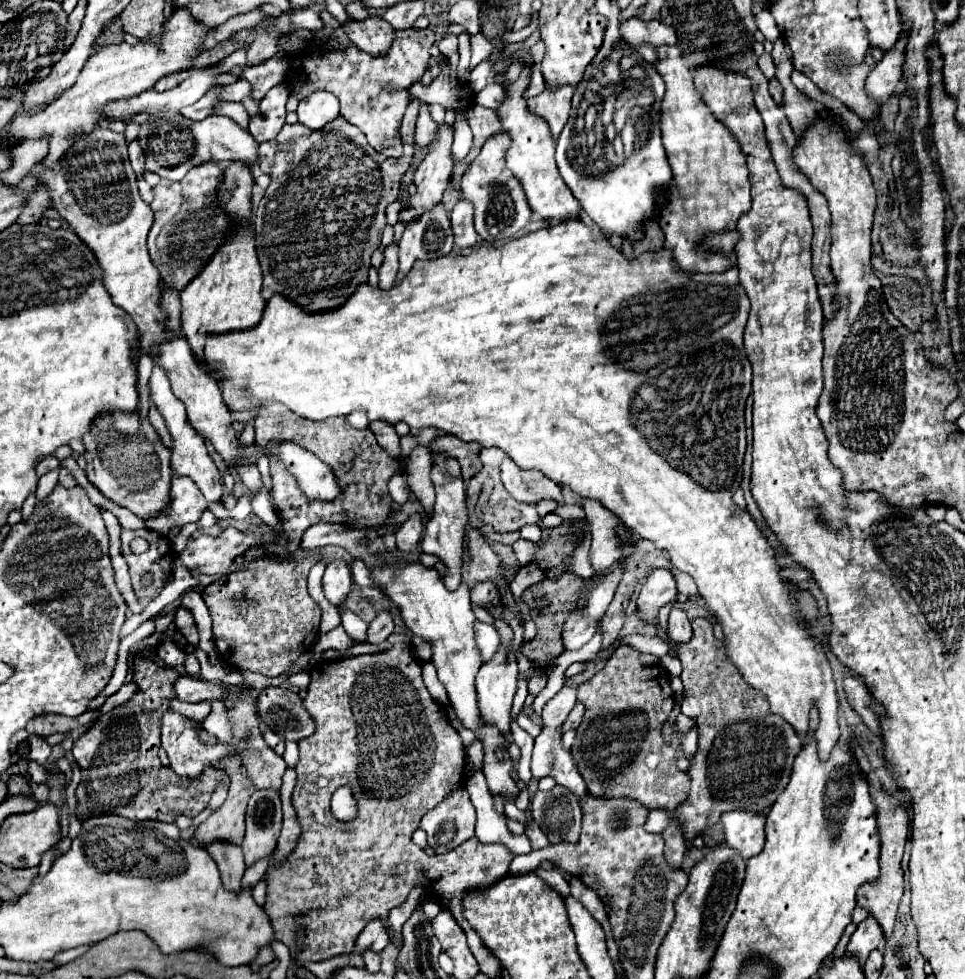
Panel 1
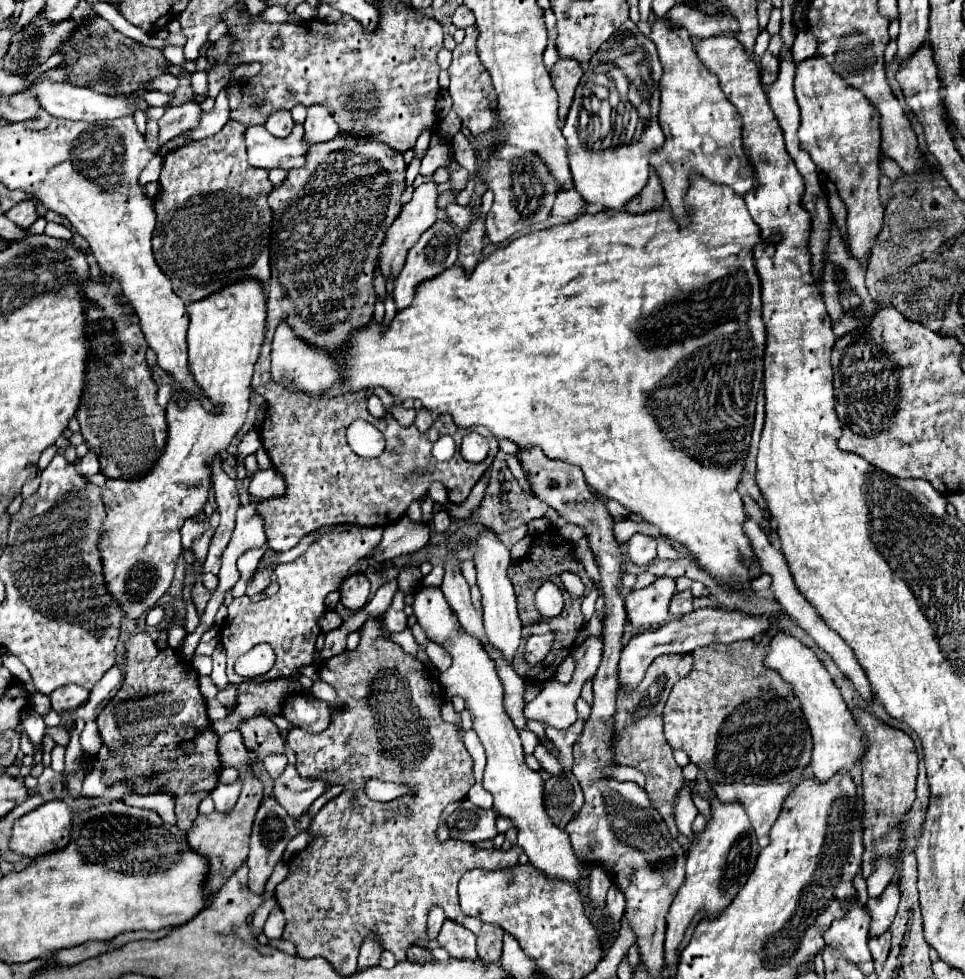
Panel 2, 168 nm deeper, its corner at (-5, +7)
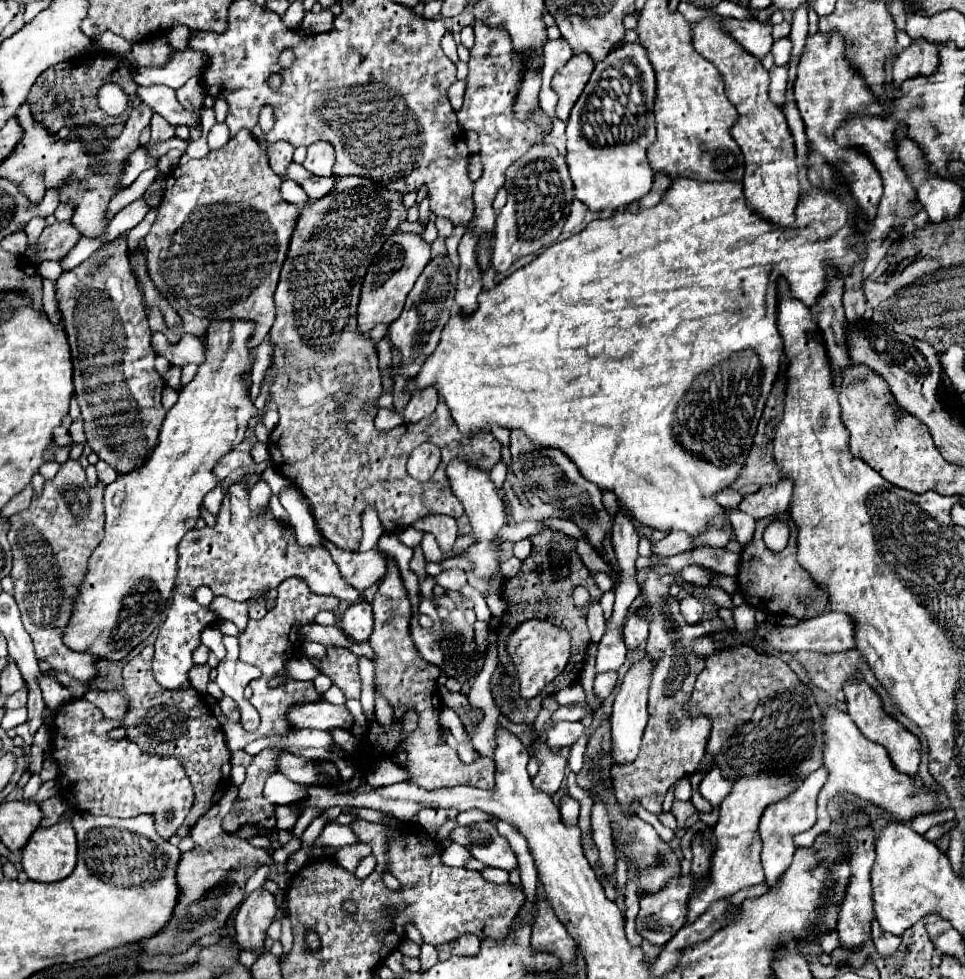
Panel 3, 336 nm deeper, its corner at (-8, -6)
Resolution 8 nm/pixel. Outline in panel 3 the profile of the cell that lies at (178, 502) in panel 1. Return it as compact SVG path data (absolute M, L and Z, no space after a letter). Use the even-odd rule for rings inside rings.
M210 321L206 335L202 337L206 359L198 365L196 377L182 387L178 403L166 413L158 445L150 455L150 461L146 461L146 465L138 471L118 475L114 483L106 485L104 539L88 559L88 575L74 605L72 621L64 633L64 643L70 649L90 651L102 659L120 661L144 639L148 639L148 635L162 621L178 575L178 543L188 531L194 529L200 517L200 505L204 495L218 485L214 467L226 453L242 443L248 421L258 415L258 409L252 405L248 387L252 369L252 351L248 349L248 343L254 329L254 321Z

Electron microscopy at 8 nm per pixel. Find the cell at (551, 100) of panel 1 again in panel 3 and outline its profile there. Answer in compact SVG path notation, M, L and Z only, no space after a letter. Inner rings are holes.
M586 53L574 55L562 69L556 71L552 77L552 89L558 93L558 105L556 105L556 115L566 123L568 115L580 97L584 85L588 83L590 75L594 71L594 63Z

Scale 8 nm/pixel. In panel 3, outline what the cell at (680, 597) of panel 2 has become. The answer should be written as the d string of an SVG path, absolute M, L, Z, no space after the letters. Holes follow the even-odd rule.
M684 597L680 601L680 611L688 623L698 623L702 619L702 613L704 613L702 603L696 597Z

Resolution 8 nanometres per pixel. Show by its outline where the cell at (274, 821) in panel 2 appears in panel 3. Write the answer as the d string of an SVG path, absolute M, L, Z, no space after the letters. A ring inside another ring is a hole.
M256 889L236 911L236 941L242 949L260 949L266 939L266 929L276 915L276 901L270 891Z

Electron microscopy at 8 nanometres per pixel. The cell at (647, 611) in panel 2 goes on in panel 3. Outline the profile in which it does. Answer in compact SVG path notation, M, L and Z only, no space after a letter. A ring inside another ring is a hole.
M632 613L626 619L626 625L624 625L624 641L626 641L626 647L628 649L636 649L638 645L646 643L646 639L648 639L648 627L650 627L650 623L642 615Z

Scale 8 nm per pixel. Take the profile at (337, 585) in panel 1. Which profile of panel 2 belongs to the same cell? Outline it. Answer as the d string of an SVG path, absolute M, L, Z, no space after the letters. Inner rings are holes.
M355 574L343 580L341 584L341 604L347 610L361 610L369 600L369 580L363 574Z

